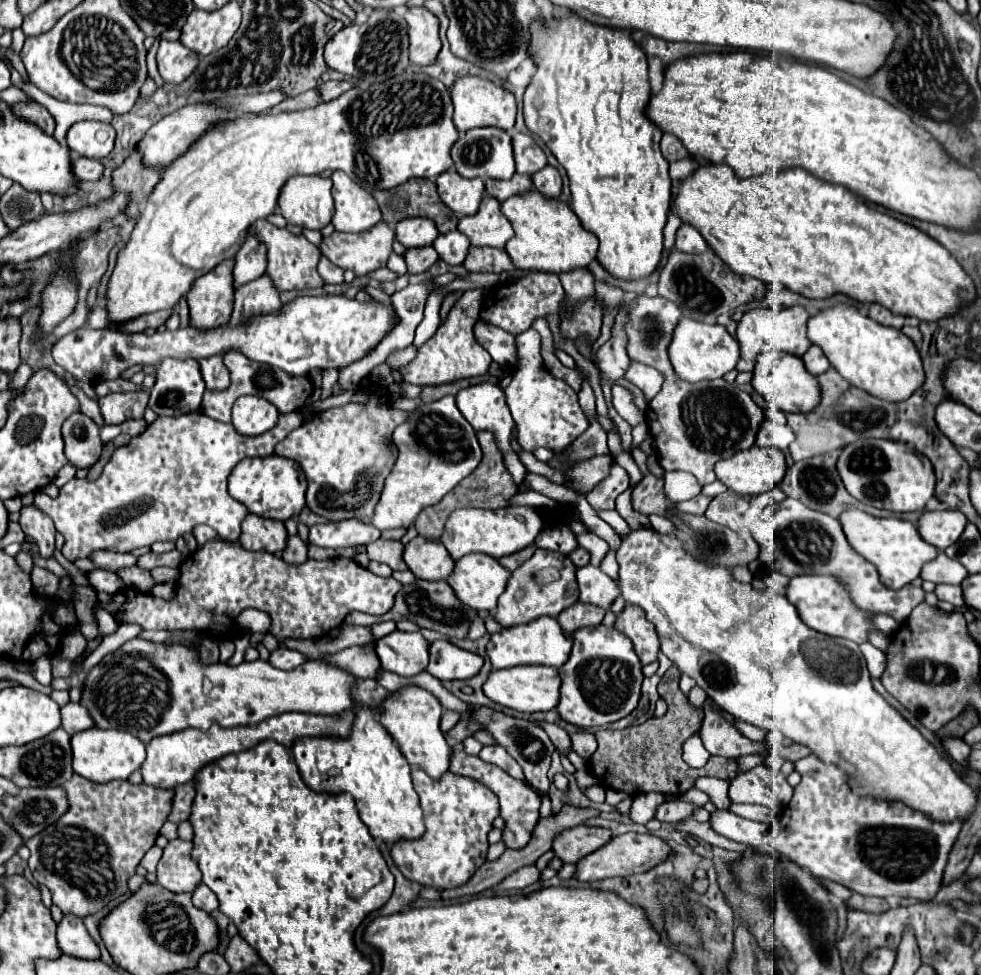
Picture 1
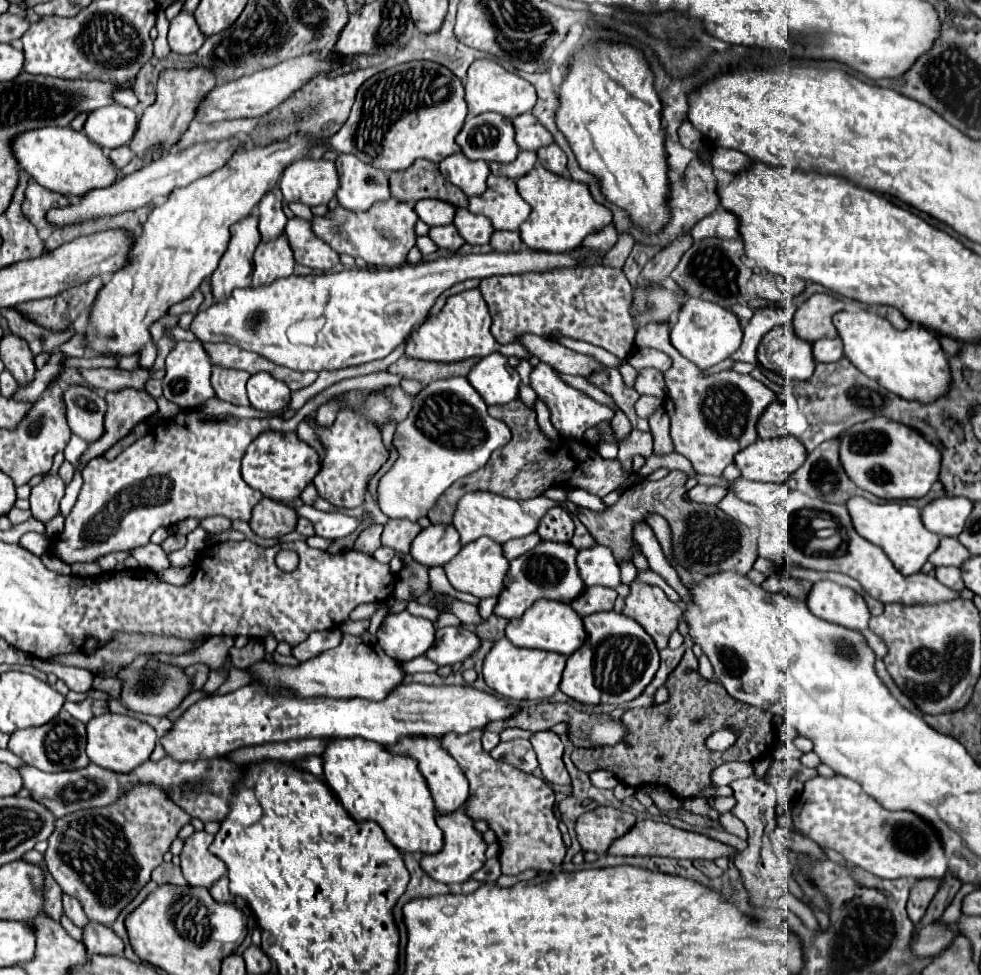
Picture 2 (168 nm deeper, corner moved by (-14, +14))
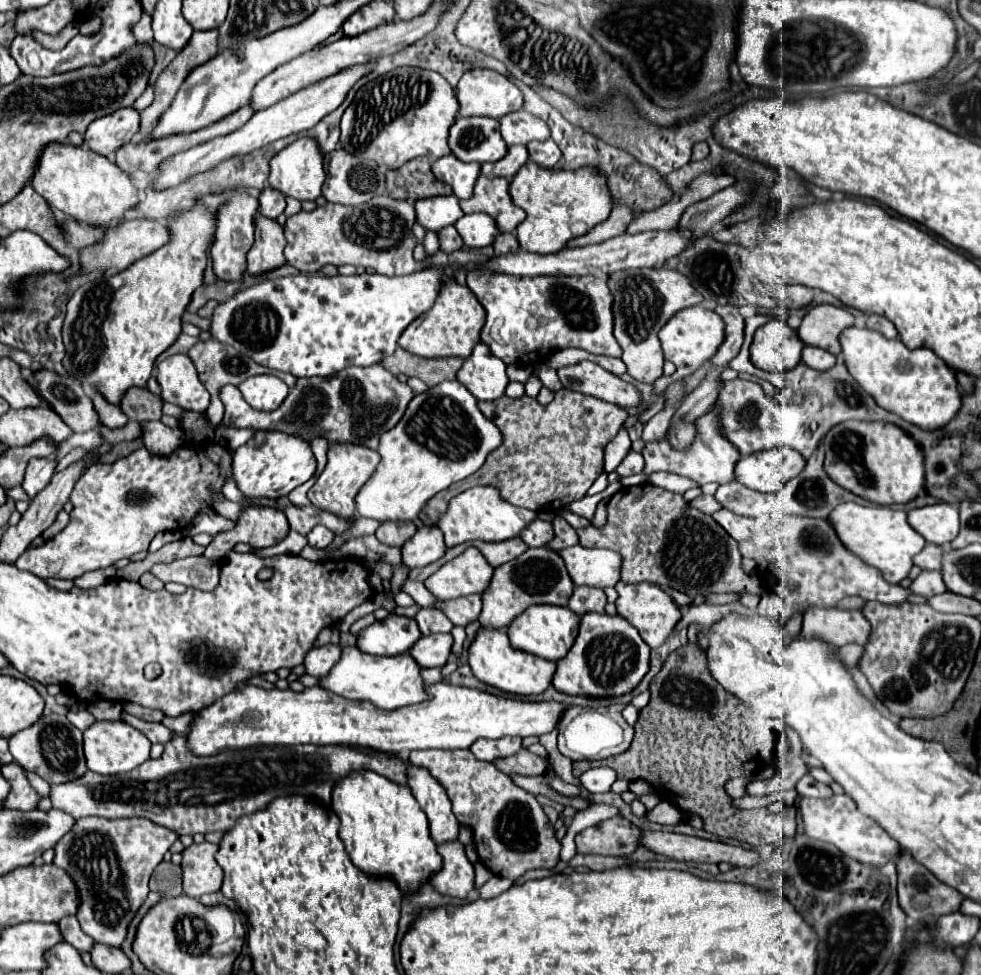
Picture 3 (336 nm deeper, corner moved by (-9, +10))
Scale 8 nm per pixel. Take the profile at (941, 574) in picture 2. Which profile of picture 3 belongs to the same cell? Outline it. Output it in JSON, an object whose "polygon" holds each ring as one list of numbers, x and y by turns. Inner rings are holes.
{"polygon":[[923,570,923,572,911,582,909,590,915,592,915,594,919,594,919,596,935,596,935,594,945,592,945,584,943,584,939,572]]}

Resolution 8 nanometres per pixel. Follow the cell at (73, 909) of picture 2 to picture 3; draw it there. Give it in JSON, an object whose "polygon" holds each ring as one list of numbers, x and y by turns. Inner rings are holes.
{"polygon":[[67,916,59,922,59,928,61,928,61,934,65,938,67,944,71,944,75,950,79,952,91,952,93,948,93,940,89,940,89,936,85,936,81,932,81,926,77,924,77,918,75,916]]}

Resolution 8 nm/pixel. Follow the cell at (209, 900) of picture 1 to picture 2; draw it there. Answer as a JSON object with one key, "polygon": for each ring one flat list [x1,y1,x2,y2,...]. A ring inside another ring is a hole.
{"polygon":[[222,876,220,880,216,880,212,886,210,886,210,894,216,902,232,902,232,894,228,892,228,878]]}

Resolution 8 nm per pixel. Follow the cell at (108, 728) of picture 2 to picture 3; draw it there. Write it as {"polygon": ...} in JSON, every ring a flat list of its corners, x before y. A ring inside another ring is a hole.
{"polygon":[[95,722,83,732,83,746,85,746,85,758,87,768,97,774,119,774,129,772,149,760,149,748,151,742,145,734,129,726,127,722]]}

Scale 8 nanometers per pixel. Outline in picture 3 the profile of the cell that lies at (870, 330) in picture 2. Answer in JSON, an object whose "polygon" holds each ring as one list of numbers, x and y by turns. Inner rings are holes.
{"polygon":[[847,328,841,334,841,348,849,374,865,388,877,404,919,428,943,428,961,408,955,370,927,348,909,350,899,338,887,340,883,334,867,328]]}

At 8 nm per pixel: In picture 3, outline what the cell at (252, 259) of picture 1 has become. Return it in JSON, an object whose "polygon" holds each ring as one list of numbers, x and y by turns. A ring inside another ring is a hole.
{"polygon":[[265,188,259,196,259,204,261,204,261,212,267,218,277,218,285,210,285,196,281,196,281,192,273,188]]}

